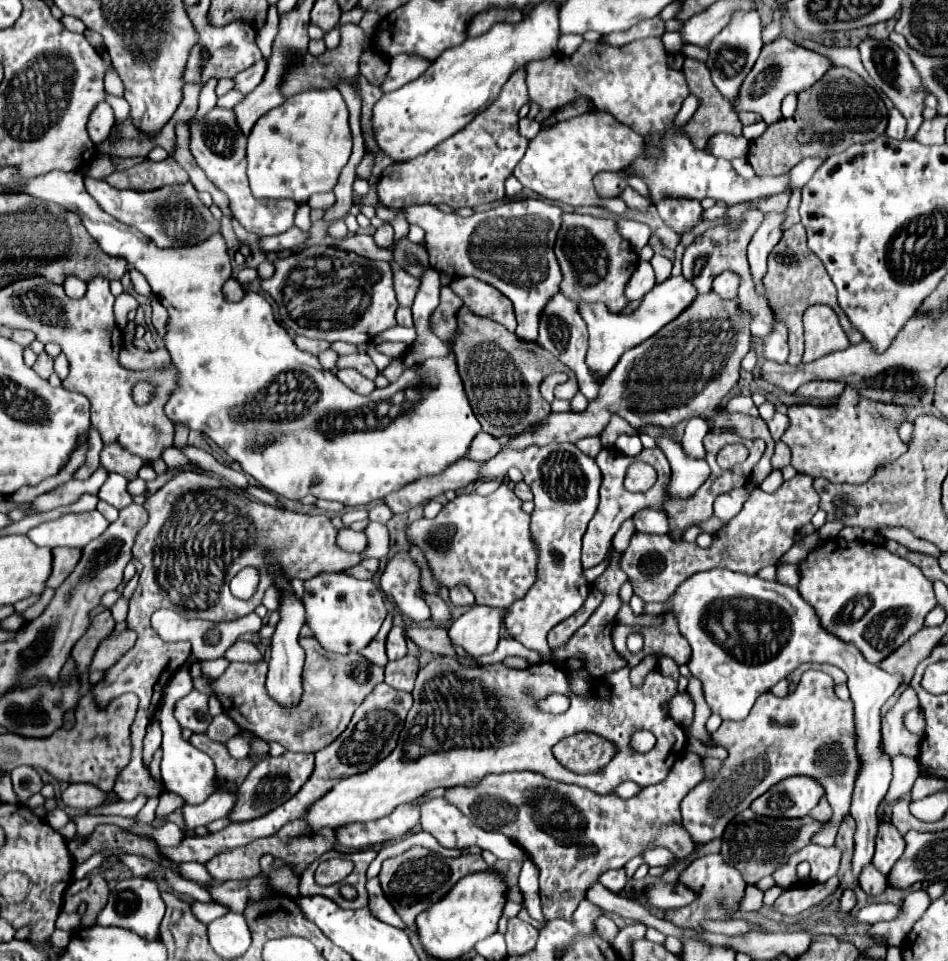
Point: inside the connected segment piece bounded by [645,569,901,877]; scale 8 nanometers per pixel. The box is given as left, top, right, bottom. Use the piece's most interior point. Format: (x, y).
(734, 672)

